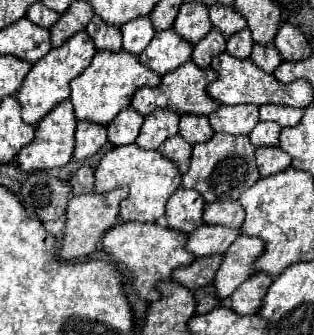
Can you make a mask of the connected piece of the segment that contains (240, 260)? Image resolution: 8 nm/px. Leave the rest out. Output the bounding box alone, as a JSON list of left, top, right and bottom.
[212,233,264,299]

